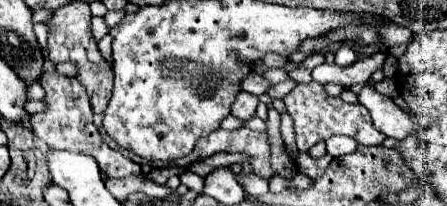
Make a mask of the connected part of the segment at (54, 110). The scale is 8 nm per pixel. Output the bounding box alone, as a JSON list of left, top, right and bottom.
[31,69,141,177]

